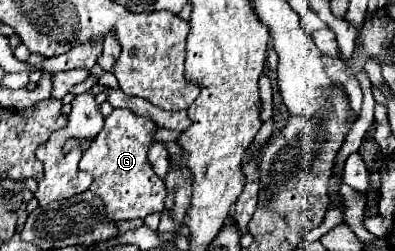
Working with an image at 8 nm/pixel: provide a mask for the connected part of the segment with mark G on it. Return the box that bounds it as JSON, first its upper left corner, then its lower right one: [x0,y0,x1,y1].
[79,110,165,220]

